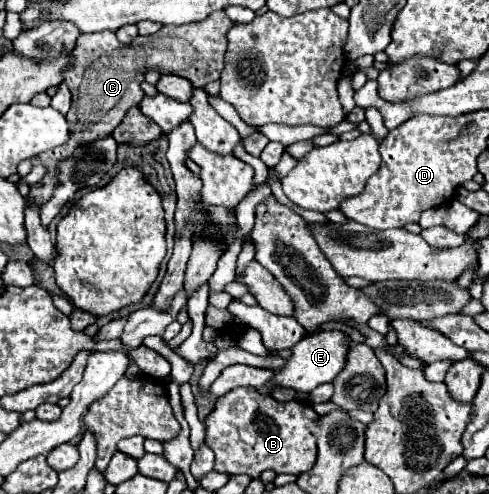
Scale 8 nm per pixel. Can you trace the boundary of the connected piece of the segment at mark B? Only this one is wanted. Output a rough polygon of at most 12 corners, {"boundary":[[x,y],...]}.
{"boundary":[[250,386],[204,418],[214,470],[258,478],[316,462],[310,402]]}

